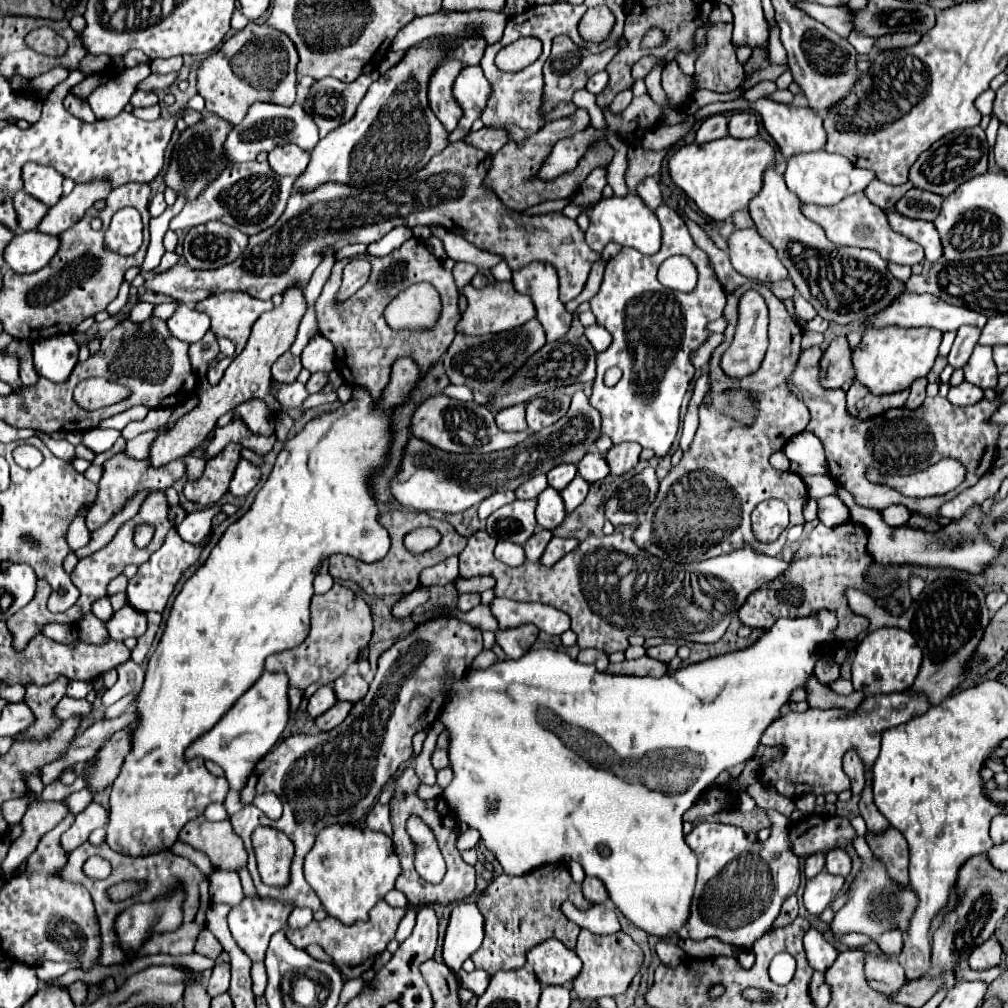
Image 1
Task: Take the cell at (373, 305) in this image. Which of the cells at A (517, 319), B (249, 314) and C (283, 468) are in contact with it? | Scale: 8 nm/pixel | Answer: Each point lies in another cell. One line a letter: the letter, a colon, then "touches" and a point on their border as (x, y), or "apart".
A: touches (457, 324)
B: apart
C: touches (389, 376)

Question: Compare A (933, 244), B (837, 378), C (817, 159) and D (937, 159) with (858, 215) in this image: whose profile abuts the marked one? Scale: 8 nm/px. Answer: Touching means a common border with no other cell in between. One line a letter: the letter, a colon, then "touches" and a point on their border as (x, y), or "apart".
A: touches (907, 237)
B: apart
C: touches (833, 204)
D: apart

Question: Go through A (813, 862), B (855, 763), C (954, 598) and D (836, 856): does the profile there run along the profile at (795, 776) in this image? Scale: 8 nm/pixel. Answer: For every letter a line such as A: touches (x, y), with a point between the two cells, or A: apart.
A: apart
B: touches (842, 764)
C: touches (923, 694)
D: apart

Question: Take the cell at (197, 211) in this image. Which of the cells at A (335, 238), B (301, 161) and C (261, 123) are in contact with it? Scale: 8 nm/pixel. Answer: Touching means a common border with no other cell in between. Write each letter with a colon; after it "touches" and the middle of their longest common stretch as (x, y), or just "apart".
A: touches (276, 220)
B: touches (277, 173)
C: touches (244, 162)

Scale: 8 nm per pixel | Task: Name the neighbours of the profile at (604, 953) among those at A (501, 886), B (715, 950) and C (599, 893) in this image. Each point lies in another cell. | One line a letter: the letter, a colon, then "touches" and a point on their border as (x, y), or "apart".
A: touches (576, 939)
B: apart
C: apart

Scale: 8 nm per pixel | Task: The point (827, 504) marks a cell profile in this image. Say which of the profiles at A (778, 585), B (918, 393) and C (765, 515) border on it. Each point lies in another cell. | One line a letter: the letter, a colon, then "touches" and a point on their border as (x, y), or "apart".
A: touches (833, 526)
B: apart
C: apart

